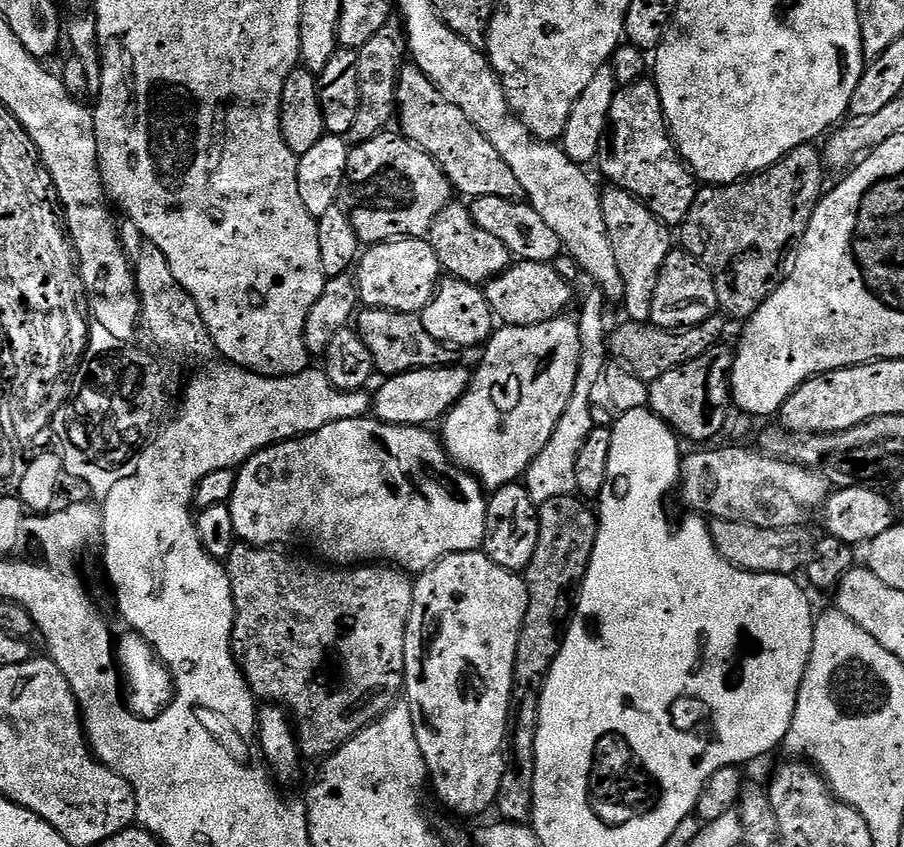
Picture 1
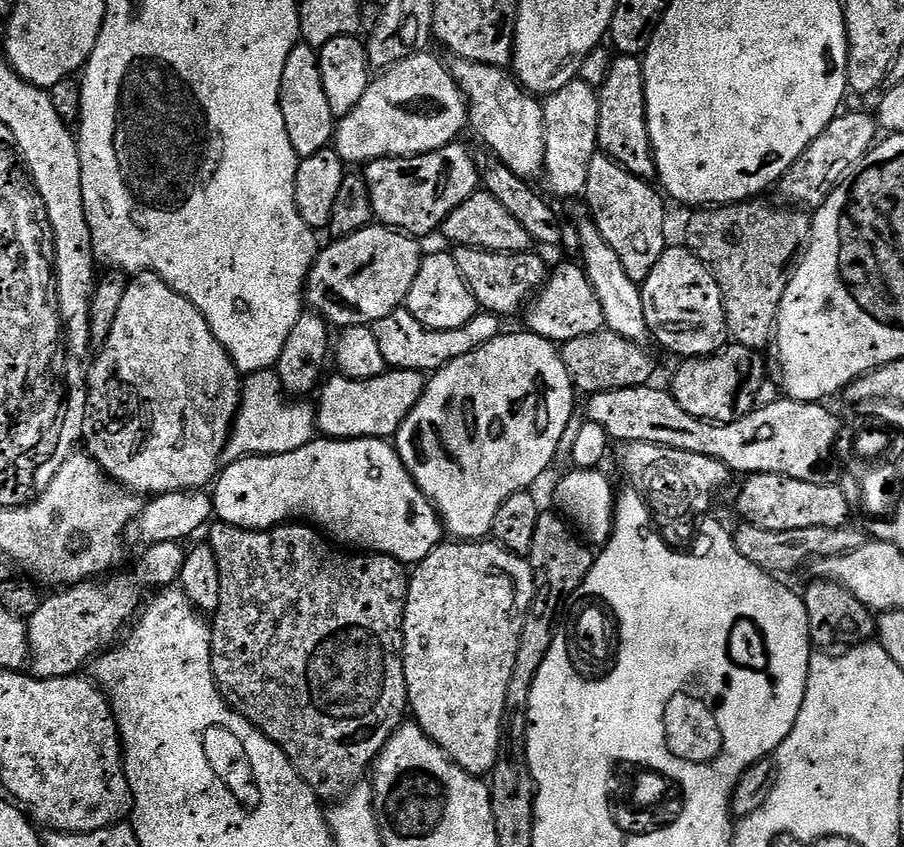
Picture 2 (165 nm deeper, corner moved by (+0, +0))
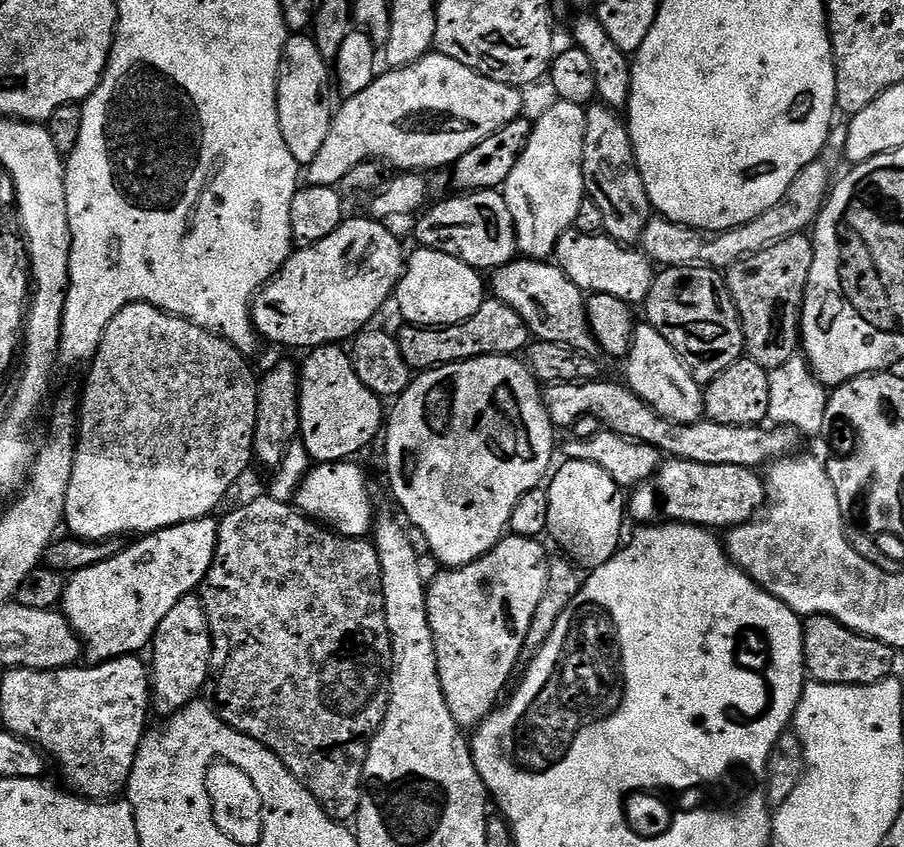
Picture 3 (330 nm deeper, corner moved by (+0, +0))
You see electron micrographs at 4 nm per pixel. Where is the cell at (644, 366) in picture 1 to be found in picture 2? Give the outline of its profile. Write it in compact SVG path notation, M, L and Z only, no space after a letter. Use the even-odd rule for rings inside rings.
M607 330L574 338L560 348L573 385L581 393L609 392L615 388L643 388L652 376L652 356L643 343L627 340Z

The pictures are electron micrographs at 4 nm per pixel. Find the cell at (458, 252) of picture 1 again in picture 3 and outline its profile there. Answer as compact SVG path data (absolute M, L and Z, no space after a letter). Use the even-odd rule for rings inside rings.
M517 258L495 269L490 276L490 292L502 301L522 322L536 340L567 346L577 354L592 354L598 345L588 328L588 306L585 293L580 291L555 263L544 260Z

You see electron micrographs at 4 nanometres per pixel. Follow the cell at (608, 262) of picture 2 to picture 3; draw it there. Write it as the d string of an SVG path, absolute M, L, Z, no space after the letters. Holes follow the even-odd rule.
M637 323L624 366L624 372L628 375L627 387L662 418L673 420L675 424L695 424L704 416L704 393L701 384L690 374L684 364L684 357L676 353L674 346L670 346L670 342L666 342L666 338L662 338L662 334L658 334L652 324Z

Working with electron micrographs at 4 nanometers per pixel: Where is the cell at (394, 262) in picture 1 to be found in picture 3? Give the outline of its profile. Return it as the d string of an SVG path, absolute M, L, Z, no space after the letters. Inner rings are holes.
M348 218L338 226L338 230L334 230L334 234L326 234L322 242L297 247L251 303L252 325L256 327L257 337L261 341L281 344L284 348L313 350L324 345L339 345L344 342L342 340L351 341L365 331L371 325L368 323L383 310L384 303L393 299L404 273L406 251L388 227L387 223L371 218Z

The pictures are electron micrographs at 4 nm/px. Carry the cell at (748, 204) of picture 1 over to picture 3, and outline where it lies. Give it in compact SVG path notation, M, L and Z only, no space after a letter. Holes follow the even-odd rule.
M801 234L799 236L791 236L782 242L778 242L774 246L770 246L770 250L762 250L762 254L754 254L747 256L744 260L738 261L734 266L730 266L726 270L726 283L728 286L728 293L732 295L734 306L740 315L740 325L744 331L744 346L746 349L747 359L758 362L758 366L767 368L769 370L782 366L782 362L790 362L790 358L797 355L798 349L801 347L802 341L800 339L800 311L804 305L804 291L808 285L810 278L810 266L814 262L814 250L812 249L811 239L807 235Z

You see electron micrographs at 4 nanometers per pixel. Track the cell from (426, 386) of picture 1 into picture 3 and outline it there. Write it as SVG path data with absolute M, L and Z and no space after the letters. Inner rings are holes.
M324 345L313 349L304 364L300 366L300 442L307 450L311 461L315 463L341 463L364 449L382 432L386 410L382 408L381 397L366 386L354 374L351 355L339 345Z

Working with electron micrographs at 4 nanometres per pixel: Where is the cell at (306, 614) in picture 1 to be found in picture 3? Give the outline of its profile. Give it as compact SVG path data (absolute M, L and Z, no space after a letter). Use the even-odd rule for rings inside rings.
M264 494L218 520L218 546L214 560L198 589L200 601L204 603L206 618L212 635L212 666L216 700L214 707L231 728L247 736L253 736L266 746L294 774L298 782L322 806L328 817L337 822L353 819L360 805L360 789L364 782L364 763L368 757L368 746L376 731L382 726L388 712L388 677L392 670L392 639L386 626L384 609L384 587L380 581L380 563L376 545L368 538L342 536L325 525L309 520L299 508L291 503L283 504Z

